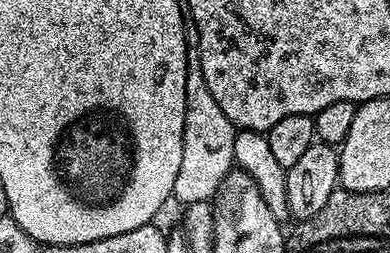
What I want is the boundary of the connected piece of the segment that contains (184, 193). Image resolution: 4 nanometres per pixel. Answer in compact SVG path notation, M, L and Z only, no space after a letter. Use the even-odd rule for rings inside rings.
M188 17L184 20L186 45L188 46L188 72L186 73L186 121L182 129L182 165L174 177L172 199L180 205L208 203L216 194L222 180L234 167L234 141L237 127L218 109L218 101L210 89L206 89L206 77L202 77L198 29Z

